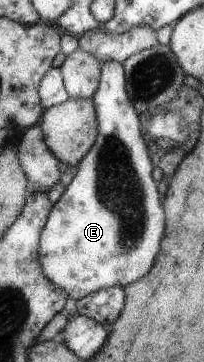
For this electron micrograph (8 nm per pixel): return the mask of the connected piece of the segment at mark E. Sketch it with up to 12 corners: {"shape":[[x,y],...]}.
{"shape":[[123,63],[52,205],[42,268],[75,301],[147,275],[165,213]]}

